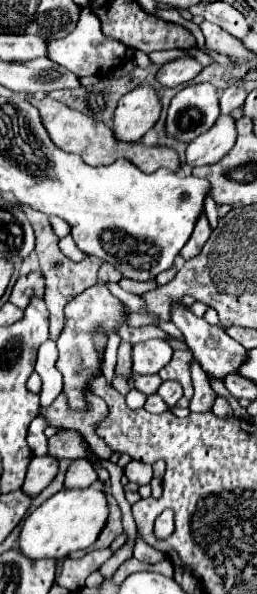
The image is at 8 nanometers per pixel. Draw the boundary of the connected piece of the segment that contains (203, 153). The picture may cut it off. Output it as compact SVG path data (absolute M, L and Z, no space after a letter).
M219 115L217 123L207 133L199 135L187 145L185 163L189 167L213 165L231 151L235 139L237 139L235 121L231 119L231 115Z

